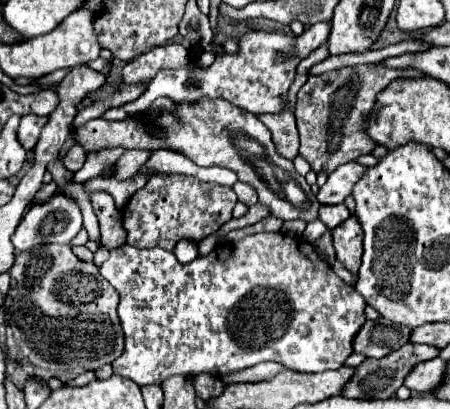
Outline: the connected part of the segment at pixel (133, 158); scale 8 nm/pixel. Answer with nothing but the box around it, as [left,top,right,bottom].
[115,150,149,180]

